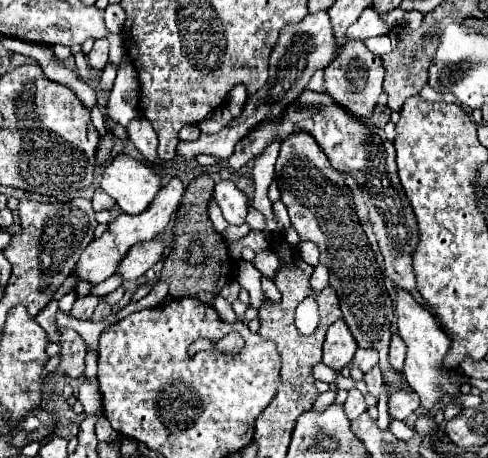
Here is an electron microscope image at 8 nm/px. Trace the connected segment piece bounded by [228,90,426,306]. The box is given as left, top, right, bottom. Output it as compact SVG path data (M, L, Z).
M304 90L302 96L298 96L290 106L286 106L278 118L266 118L266 124L258 124L250 134L246 134L246 138L238 142L238 146L234 148L234 154L228 160L230 166L234 170L242 168L250 158L256 158L258 154L262 154L274 140L288 138L292 132L308 132L310 136L314 136L314 140L326 152L330 164L338 172L350 174L358 182L360 190L366 190L362 192L362 196L370 212L370 224L376 234L380 252L384 256L388 278L396 286L410 290L414 298L422 306L426 306L424 300L418 296L414 272L412 272L412 258L410 258L418 242L416 218L402 190L402 184L398 180L394 144L386 138L384 130L380 126L368 124L362 118L356 118L354 114L350 114L346 108L338 106L338 102L330 100L330 94Z

